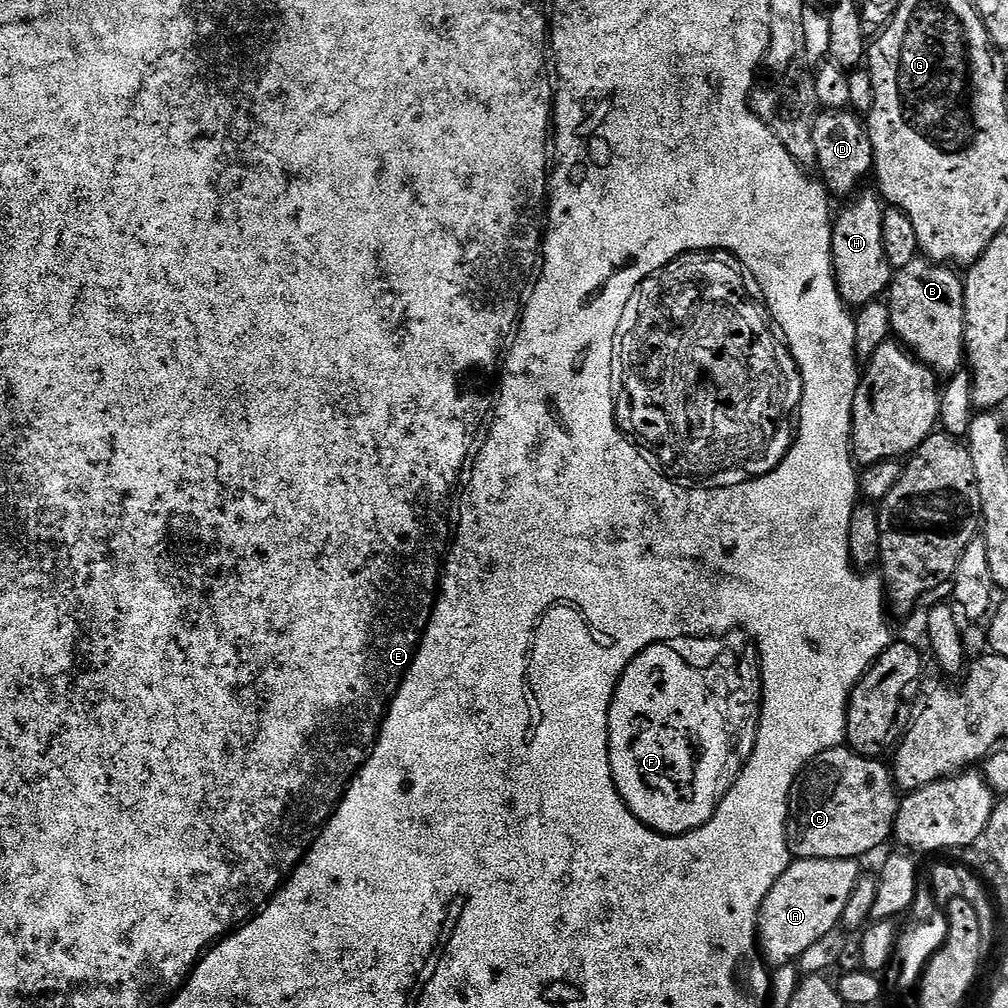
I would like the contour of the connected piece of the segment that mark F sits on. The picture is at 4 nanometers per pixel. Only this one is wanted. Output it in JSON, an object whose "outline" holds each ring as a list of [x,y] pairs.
{"outline":[[[705,634],[703,636],[683,636],[680,640],[669,640],[642,648],[627,664],[622,678],[616,682],[616,693],[608,708],[608,753],[614,786],[620,799],[631,810],[636,819],[661,836],[685,836],[695,828],[702,827],[718,810],[730,786],[744,771],[744,764],[751,760],[756,738],[760,731],[760,705],[762,685],[760,682],[760,654],[757,645],[744,634]]]}

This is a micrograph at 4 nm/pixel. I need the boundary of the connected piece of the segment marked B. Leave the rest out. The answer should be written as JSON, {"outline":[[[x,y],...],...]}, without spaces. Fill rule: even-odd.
{"outline":[[[917,258],[893,275],[886,293],[892,336],[925,368],[947,378],[965,367],[964,281],[955,267]]]}

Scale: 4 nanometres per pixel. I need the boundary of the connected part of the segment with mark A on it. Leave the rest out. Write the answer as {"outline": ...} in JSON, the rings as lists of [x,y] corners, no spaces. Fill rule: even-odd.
{"outline":[[[797,860],[774,882],[770,894],[760,907],[758,948],[772,964],[788,964],[799,961],[800,956],[822,934],[837,931],[842,910],[854,894],[854,886],[862,875],[861,865],[854,860]]]}

